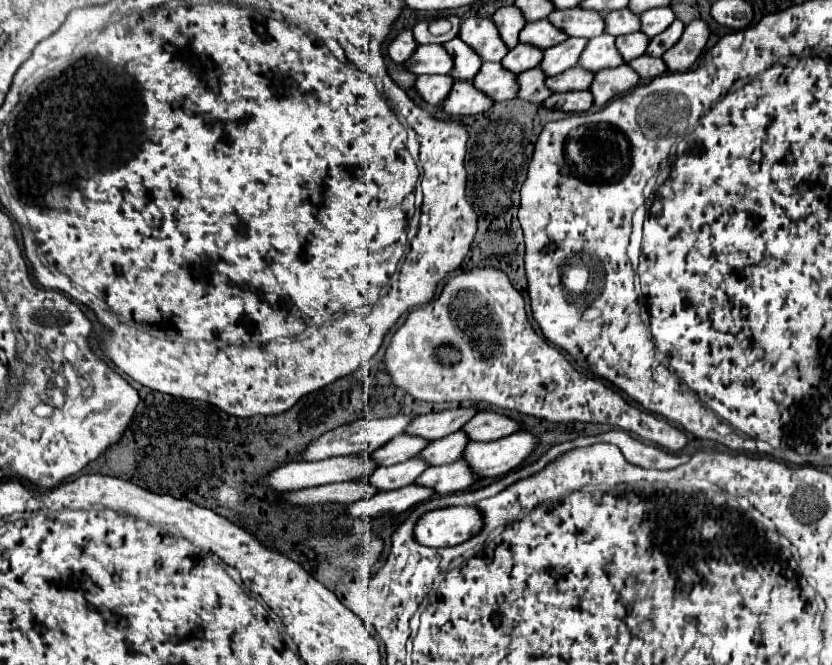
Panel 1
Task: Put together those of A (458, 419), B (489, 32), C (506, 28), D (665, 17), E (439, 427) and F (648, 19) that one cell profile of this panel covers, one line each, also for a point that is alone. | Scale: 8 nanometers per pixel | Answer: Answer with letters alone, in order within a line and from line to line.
A E
B
C
D F

